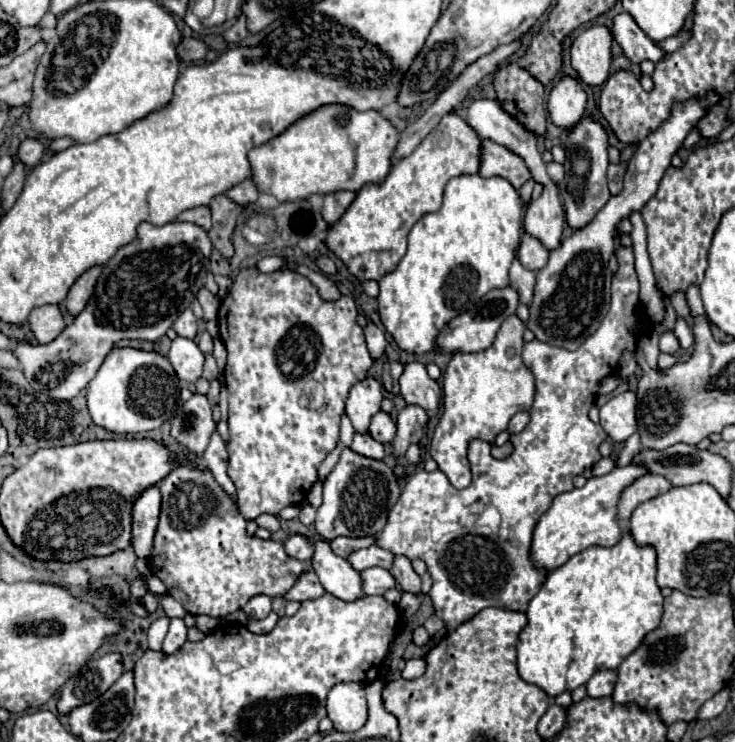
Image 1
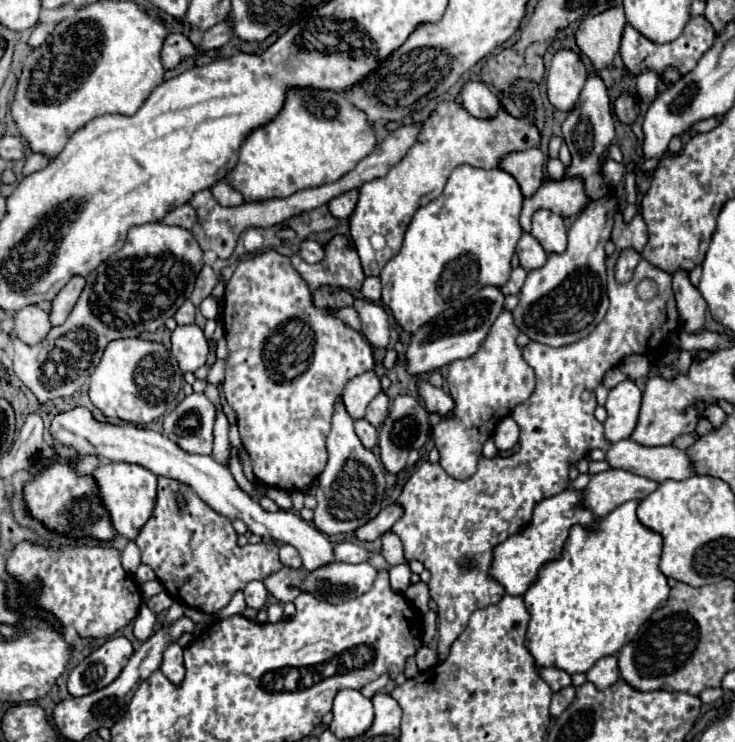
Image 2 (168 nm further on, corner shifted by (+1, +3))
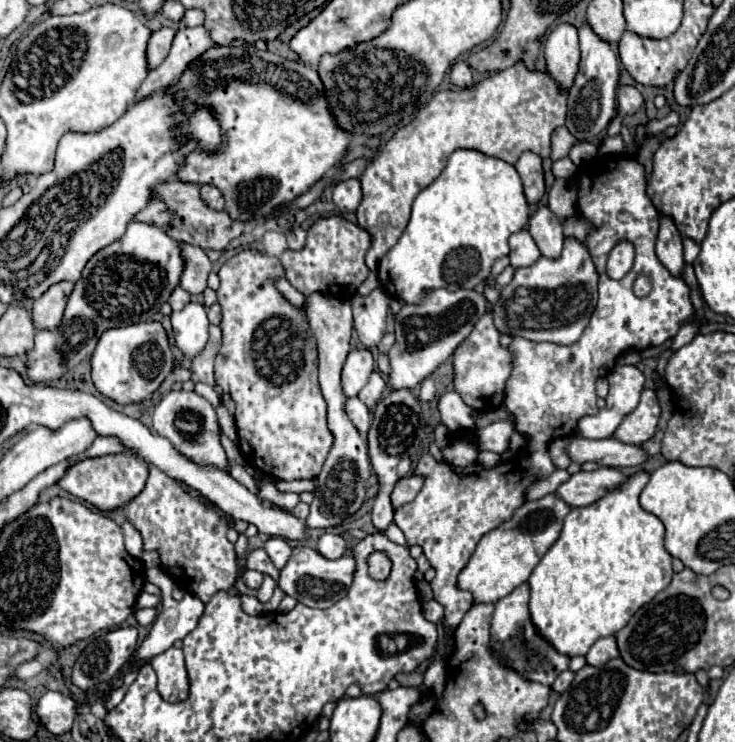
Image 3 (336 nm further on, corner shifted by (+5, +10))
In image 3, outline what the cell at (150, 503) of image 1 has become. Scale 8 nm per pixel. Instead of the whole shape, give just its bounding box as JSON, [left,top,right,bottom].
[58,452,148,512]

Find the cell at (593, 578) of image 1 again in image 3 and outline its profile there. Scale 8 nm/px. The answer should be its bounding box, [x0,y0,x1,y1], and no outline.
[530,472,673,656]

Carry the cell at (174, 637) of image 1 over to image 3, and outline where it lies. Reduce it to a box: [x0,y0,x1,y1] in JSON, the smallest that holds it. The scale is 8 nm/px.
[152,648,188,702]

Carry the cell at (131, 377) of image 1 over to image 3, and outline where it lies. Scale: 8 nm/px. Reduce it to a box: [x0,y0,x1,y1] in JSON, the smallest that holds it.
[92,322,174,404]

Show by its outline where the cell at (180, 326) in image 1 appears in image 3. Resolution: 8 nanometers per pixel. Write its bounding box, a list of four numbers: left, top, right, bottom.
[168,286,190,312]

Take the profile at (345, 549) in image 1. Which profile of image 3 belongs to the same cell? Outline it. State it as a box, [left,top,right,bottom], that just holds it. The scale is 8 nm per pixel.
[390,476,422,508]

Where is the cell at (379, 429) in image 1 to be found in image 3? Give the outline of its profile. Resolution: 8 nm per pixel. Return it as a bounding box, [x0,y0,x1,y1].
[358,372,386,408]

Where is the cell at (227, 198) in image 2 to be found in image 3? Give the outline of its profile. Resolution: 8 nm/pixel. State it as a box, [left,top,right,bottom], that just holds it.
[200,184,224,210]

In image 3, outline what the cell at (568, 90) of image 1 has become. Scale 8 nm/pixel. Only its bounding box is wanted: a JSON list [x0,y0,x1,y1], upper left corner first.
[544,24,580,90]

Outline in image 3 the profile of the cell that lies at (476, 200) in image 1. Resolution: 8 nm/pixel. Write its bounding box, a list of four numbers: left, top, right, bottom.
[378,150,530,304]

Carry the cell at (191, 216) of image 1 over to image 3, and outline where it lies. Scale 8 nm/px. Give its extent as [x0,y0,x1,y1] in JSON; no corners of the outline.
[134,200,174,226]

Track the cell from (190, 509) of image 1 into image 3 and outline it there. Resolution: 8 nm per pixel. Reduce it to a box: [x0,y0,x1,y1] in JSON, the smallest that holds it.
[124,466,236,602]

